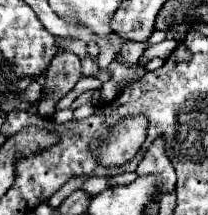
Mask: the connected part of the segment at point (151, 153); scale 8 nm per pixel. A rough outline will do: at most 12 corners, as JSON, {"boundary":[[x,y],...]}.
{"boundary":[[157,137],[145,151],[137,175],[159,175],[159,191],[175,187],[175,169]]}

